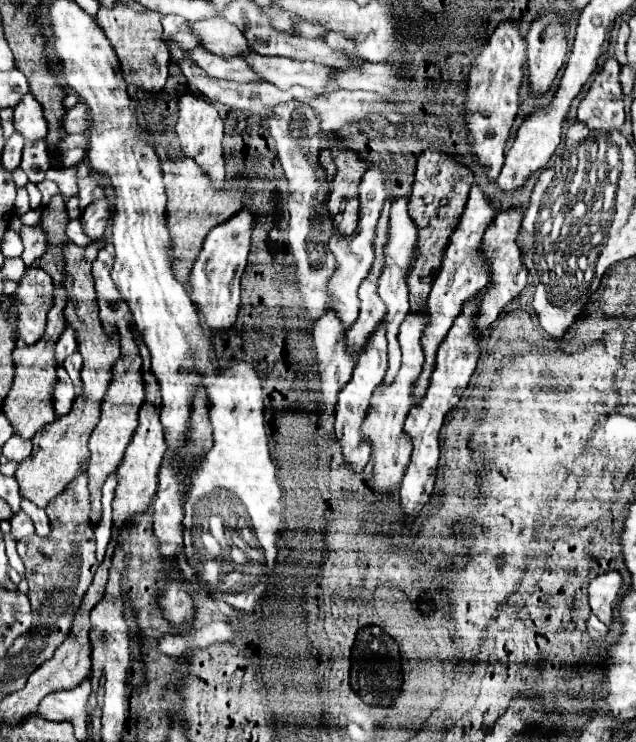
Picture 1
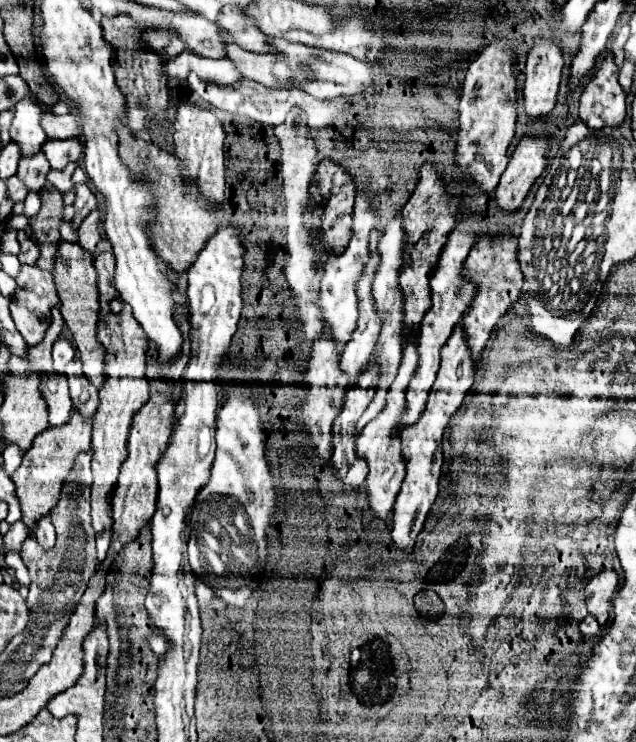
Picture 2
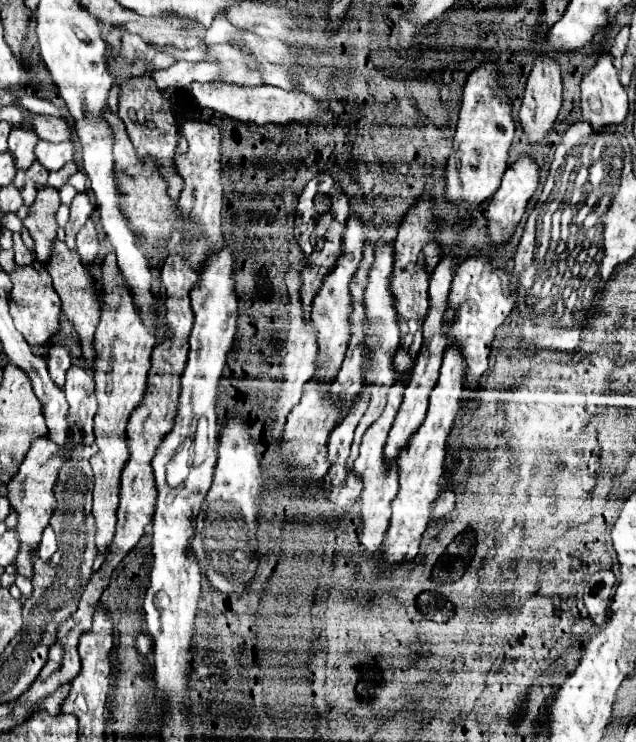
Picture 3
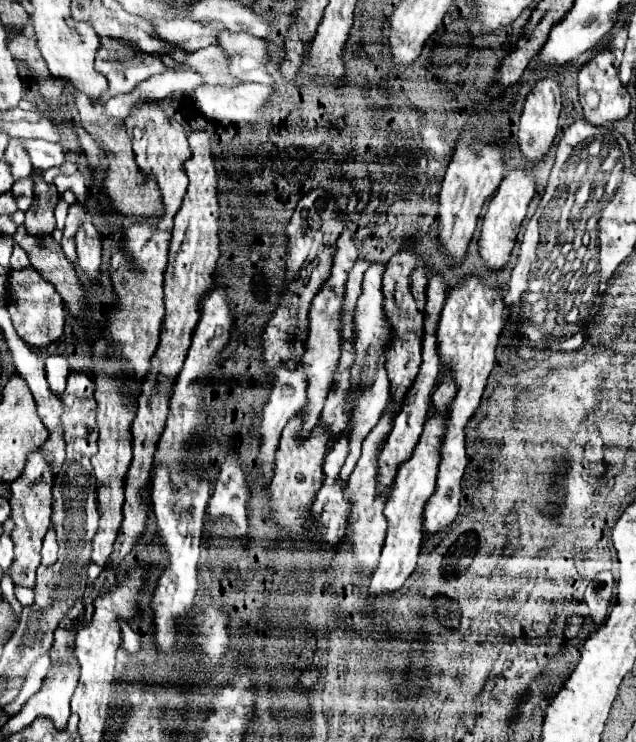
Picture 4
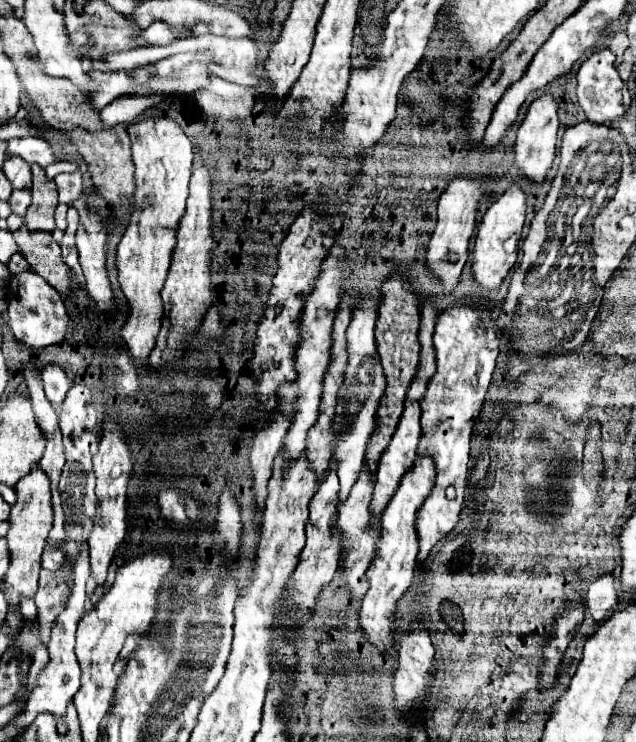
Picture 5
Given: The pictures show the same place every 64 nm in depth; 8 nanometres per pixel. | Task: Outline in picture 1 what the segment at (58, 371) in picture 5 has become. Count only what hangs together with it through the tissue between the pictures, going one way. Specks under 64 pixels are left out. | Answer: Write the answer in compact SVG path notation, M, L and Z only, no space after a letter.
M68 326L68 328L64 330L64 334L60 336L58 344L56 344L56 360L58 360L58 364L62 364L62 362L64 362L64 358L66 358L66 356L70 356L70 354L72 354L72 352L76 352L76 350L78 350L76 330L74 330L72 326Z

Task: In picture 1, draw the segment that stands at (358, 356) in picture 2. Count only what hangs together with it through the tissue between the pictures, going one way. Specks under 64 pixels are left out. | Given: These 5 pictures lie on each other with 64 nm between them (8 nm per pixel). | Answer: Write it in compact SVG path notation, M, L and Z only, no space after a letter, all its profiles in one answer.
M384 248L380 252L376 252L374 266L372 266L368 278L360 284L360 290L358 290L360 314L358 314L356 322L352 324L350 332L346 332L346 338L350 338L348 344L352 344L354 354L358 354L362 350L368 336L376 330L378 322L384 318L384 302L378 298L378 292L376 292L376 280L380 278L382 268L384 268Z

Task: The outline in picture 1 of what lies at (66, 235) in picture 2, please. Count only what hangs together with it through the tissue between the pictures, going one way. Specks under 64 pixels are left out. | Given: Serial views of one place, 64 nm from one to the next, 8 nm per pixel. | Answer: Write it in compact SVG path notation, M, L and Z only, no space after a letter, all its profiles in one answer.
M71 220L68 223L66 235L70 241L78 246L86 247L90 243L78 220Z

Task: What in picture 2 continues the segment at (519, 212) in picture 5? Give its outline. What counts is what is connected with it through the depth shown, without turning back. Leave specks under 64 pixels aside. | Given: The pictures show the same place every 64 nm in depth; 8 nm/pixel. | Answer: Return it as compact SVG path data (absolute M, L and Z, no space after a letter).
M526 134L516 144L510 162L500 176L500 184L494 192L502 210L520 208L530 186L548 166L548 154L556 136L552 134Z

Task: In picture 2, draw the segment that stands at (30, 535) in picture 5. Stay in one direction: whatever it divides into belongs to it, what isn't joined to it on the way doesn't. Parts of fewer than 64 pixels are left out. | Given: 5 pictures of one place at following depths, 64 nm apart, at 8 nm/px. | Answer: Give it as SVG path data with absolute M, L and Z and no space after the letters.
M72 412L70 422L56 426L56 428L46 428L40 432L40 436L34 438L30 450L24 454L20 468L12 474L12 480L16 484L16 496L20 500L24 524L34 528L36 520L42 518L52 510L52 506L60 500L60 492L64 486L64 476L72 472L76 456L80 452L90 450L90 432L92 432L92 418L80 416L80 412Z

